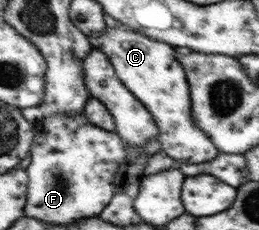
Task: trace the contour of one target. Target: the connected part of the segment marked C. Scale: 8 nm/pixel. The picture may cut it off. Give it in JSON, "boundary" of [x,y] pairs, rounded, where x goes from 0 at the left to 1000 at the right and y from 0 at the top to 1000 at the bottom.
{"boundary":[[[483,104],[467,117],[413,113],[402,148],[382,148],[371,165],[340,161],[340,174],[355,213],[386,213],[413,239],[467,361],[583,491],[614,565],[610,613],[660,691],[691,709],[792,709],[838,683],[830,630],[749,539],[730,430],[734,370],[714,296],[680,243],[691,209],[571,165]]]}

